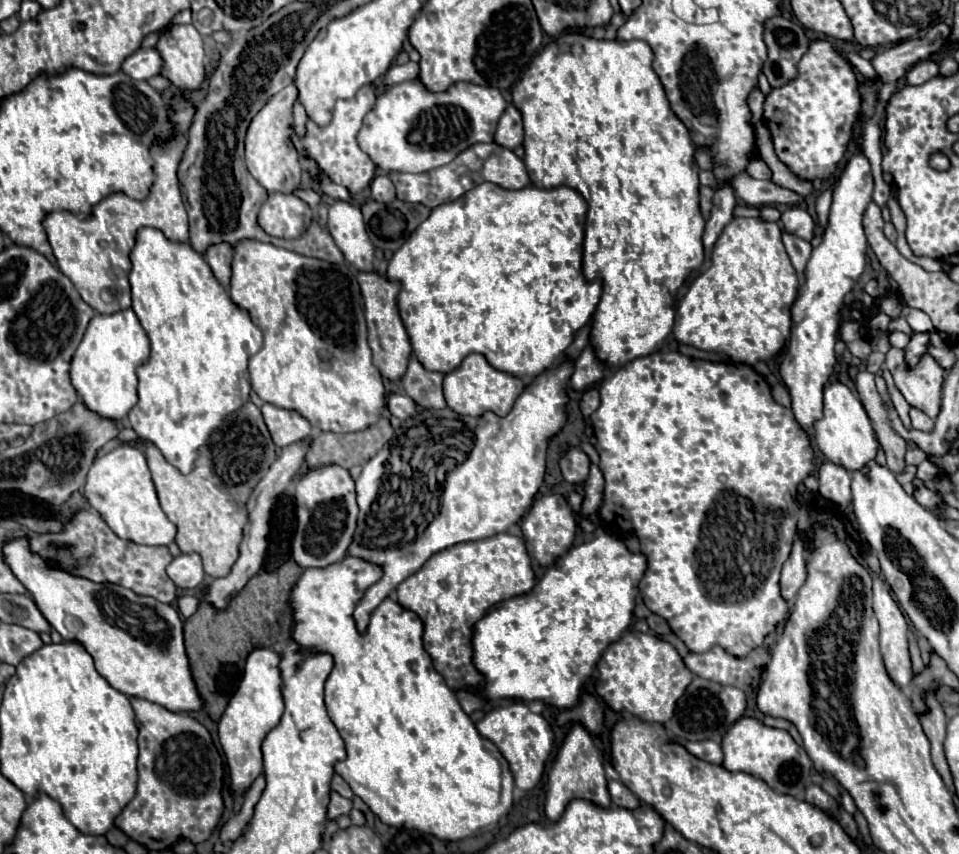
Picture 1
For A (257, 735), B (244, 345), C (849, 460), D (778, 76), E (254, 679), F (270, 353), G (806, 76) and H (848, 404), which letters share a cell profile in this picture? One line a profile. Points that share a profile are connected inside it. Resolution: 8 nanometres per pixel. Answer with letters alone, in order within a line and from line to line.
A E
B
C H
D
F
G

